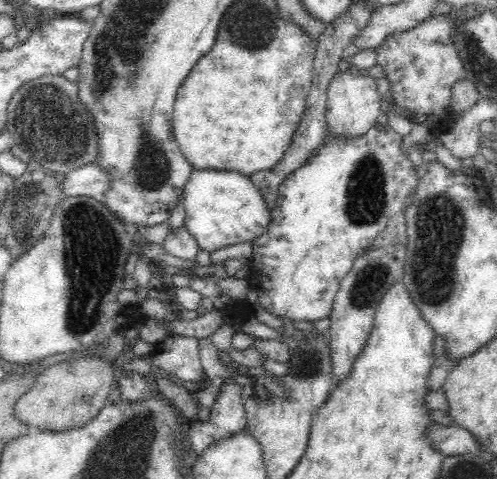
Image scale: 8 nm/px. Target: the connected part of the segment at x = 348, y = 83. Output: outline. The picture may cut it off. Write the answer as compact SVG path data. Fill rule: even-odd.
M360 69L358 74L346 70L336 72L336 76L330 80L327 90L326 121L328 131L332 131L338 137L356 139L377 124L381 115L381 106L384 104L383 97L378 92L377 79L370 75L370 69Z

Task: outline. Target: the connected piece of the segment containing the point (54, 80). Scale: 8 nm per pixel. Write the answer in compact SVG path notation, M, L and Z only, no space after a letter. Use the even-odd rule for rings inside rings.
M44 74L18 86L7 106L7 130L14 145L30 155L31 162L38 163L50 174L66 174L98 160L98 129L96 121L79 99L77 82L68 80L63 74Z

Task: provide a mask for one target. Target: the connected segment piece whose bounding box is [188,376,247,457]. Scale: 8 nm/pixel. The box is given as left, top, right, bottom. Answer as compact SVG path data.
M231 376L223 380L219 390L220 394L210 408L209 421L200 420L190 424L191 450L198 457L210 444L240 432L247 424L243 387Z

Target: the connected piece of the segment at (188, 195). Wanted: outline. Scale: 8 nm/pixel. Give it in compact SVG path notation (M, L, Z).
M215 168L193 169L190 179L183 189L185 221L188 232L194 236L201 252L213 253L240 242L252 242L257 239L268 227L271 221L271 207L265 204L264 195L256 189L250 181L250 175L242 174L237 170L216 170Z

